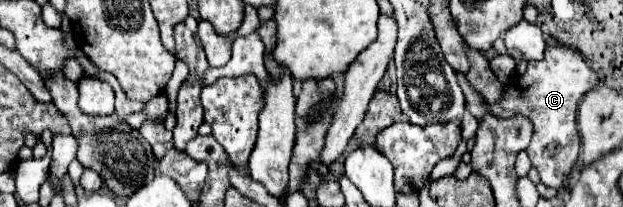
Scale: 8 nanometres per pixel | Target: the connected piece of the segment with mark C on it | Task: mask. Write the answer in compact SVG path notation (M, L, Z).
M556 45L546 47L542 61L534 61L534 83L530 87L516 89L514 85L506 87L506 95L498 105L502 109L512 111L514 115L528 117L536 131L533 132L532 141L527 147L527 154L532 167L538 171L542 183L546 187L560 189L564 183L564 175L568 177L572 165L580 153L580 137L576 129L576 109L580 97L598 85L598 73L590 69L584 57L570 47Z

